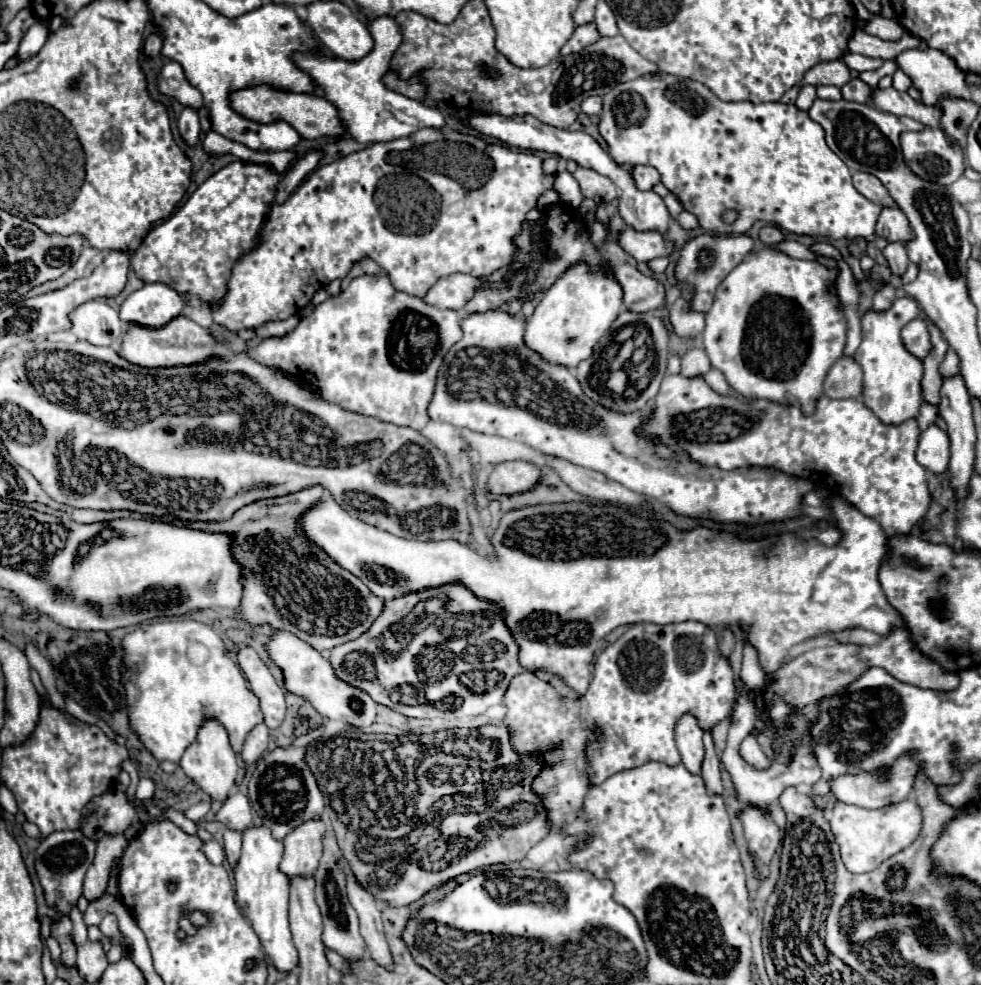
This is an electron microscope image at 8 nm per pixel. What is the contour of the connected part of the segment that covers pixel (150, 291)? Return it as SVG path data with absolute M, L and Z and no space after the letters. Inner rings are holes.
M148 283L148 287L126 297L120 307L120 319L128 325L160 329L184 315L184 307L186 301L178 291L164 287L164 283Z

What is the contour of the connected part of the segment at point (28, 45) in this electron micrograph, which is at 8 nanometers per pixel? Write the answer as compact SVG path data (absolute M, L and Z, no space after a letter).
M36 21L36 23L24 33L24 37L22 37L22 41L20 41L20 47L18 47L18 53L16 53L12 59L6 61L4 69L12 69L12 67L16 67L18 63L28 61L30 57L34 57L34 55L44 47L46 37L48 37L48 29L46 29L40 21Z

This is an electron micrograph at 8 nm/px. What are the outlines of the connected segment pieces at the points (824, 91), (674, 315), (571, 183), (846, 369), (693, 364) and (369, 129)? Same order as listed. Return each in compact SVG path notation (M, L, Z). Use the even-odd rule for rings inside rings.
M818 85L818 97L820 99L830 99L830 101L838 101L842 95L840 95L840 89L838 87L832 87L832 85Z
M678 299L672 307L670 307L670 325L672 331L682 337L682 339L696 339L702 335L702 327L704 327L704 315L702 313L690 313L684 311L686 309L686 301Z
M564 171L564 173L558 173L556 179L554 179L554 191L560 195L560 201L572 205L572 207L578 207L582 203L582 191L578 187L578 181L574 181L574 177Z
M840 357L832 365L824 381L824 395L830 399L862 397L862 369L852 357Z
M690 349L684 357L682 357L682 377L704 377L708 371L712 369L706 351L704 349Z
M382 15L370 21L372 27L372 39L374 39L374 49L360 61L342 61L336 57L318 57L316 53L294 53L296 65L310 73L316 81L316 85L324 91L324 97L338 107L338 113L348 129L348 133L358 141L358 143L386 143L394 141L400 137L410 137L418 129L432 127L432 129L444 129L446 121L440 109L432 105L424 105L420 101L408 99L392 89L388 89L382 83L382 75L390 69L390 61L396 53L396 49L402 43L402 33L398 29L398 23L392 15ZM394 111L402 111L408 121L400 121Z

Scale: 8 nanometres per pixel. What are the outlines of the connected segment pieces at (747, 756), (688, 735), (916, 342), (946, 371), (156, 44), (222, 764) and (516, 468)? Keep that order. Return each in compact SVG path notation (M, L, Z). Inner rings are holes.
M750 733L750 735L742 741L742 745L740 745L740 755L742 755L742 759L744 759L746 763L754 765L756 769L768 767L768 757L764 755L764 751L762 751L762 747L760 747L760 743L758 743L758 739L756 739L754 733Z
M684 713L676 723L674 735L676 735L676 747L682 755L682 763L686 765L686 769L690 769L692 773L700 773L704 749L702 749L702 729L696 717Z
M914 319L902 327L904 347L918 359L924 359L930 353L930 333L924 319Z
M948 349L946 351L946 357L944 357L944 361L940 363L940 373L942 373L942 377L956 377L956 375L960 375L960 357L958 357L958 353L954 351L954 349Z
M156 33L148 35L148 39L144 41L142 53L144 53L146 57L158 57L158 55L160 55L160 49L162 49L162 39L160 39Z
M208 717L200 731L196 741L186 749L186 753L180 759L178 765L194 783L198 783L214 801L222 801L228 797L228 793L232 791L232 787L236 785L236 777L238 777L238 763L236 763L236 753L230 747L228 741L228 733L222 727L222 723L214 717Z
M504 461L496 465L488 477L488 489L492 493L518 493L530 489L540 471L536 465L526 461Z

